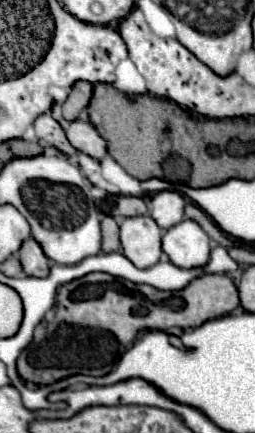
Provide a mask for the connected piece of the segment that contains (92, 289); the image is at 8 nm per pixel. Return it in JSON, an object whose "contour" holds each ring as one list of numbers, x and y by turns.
{"contour":[[91,272,59,288,55,316,47,324,47,338,43,344,29,346,27,354,21,352,17,358,17,372,23,380,35,384,53,384,73,374,105,376,113,370,141,328,197,328,207,320,233,312,237,306,237,286,225,274,203,274,183,290,165,292,149,284,133,286,105,272]]}

